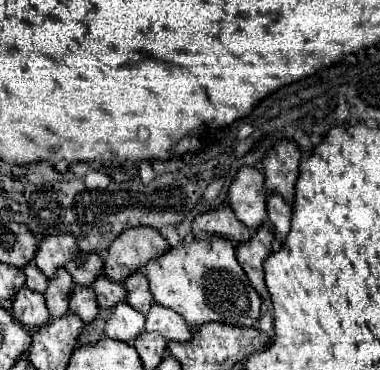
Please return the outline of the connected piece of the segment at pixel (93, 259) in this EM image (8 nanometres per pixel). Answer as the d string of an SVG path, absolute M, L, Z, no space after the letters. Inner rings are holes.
M80 253L76 261L70 261L66 265L66 271L72 275L74 283L80 287L88 287L96 281L98 275L102 275L102 257L98 253Z

